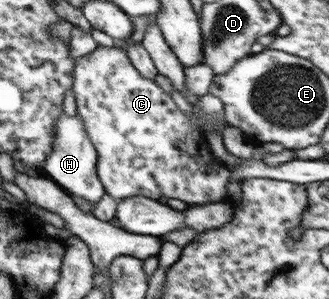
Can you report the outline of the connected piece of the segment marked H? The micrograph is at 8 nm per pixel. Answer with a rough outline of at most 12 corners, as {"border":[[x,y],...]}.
{"border":[[56,117],[45,174],[96,206],[105,190],[83,118]]}

